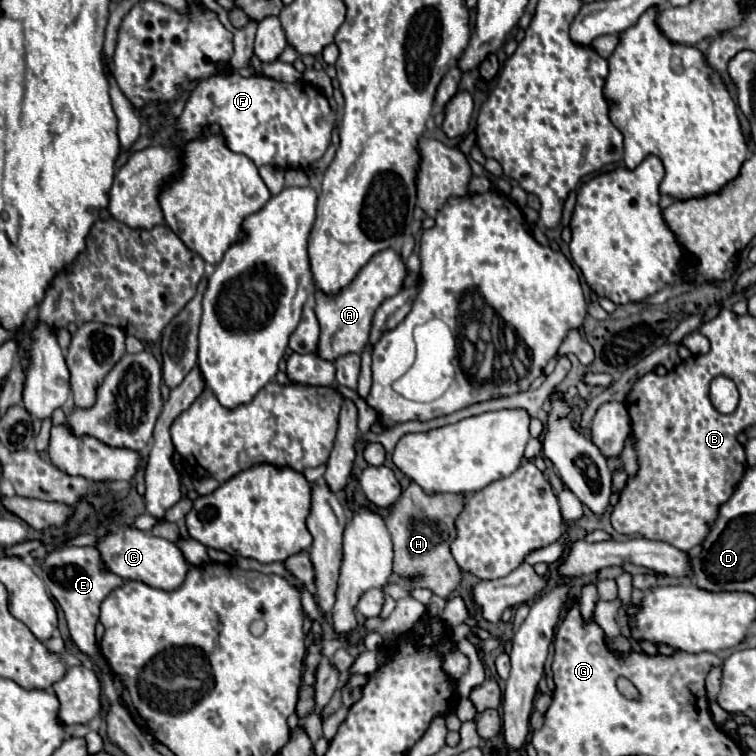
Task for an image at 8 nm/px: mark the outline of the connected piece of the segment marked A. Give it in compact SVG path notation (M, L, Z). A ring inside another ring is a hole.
M387 248L387 250L377 252L359 270L359 274L353 278L353 282L347 284L345 288L341 288L341 292L337 292L333 296L333 302L329 302L329 296L325 292L317 290L315 292L315 314L321 324L317 356L333 362L337 356L343 356L349 352L361 354L369 342L369 330L371 330L371 320L373 320L375 310L379 308L379 304L385 298L395 296L403 288L405 274L407 274L407 268L405 268L405 262L401 260L401 256L395 250Z

